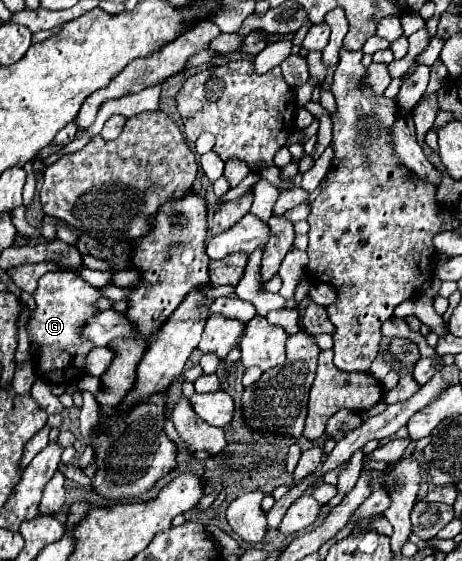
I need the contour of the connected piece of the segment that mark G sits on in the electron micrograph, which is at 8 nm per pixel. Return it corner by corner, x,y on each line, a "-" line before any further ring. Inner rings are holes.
53,271
45,273
39,279
39,287
35,291
37,307
35,311
31,311
27,333
29,339
41,343
41,349
37,353
37,369
45,381
69,383
73,381
73,377
79,377
83,373
85,357
93,349
93,345
81,339
81,331
87,319
97,313
95,303
99,297
99,291
73,271

